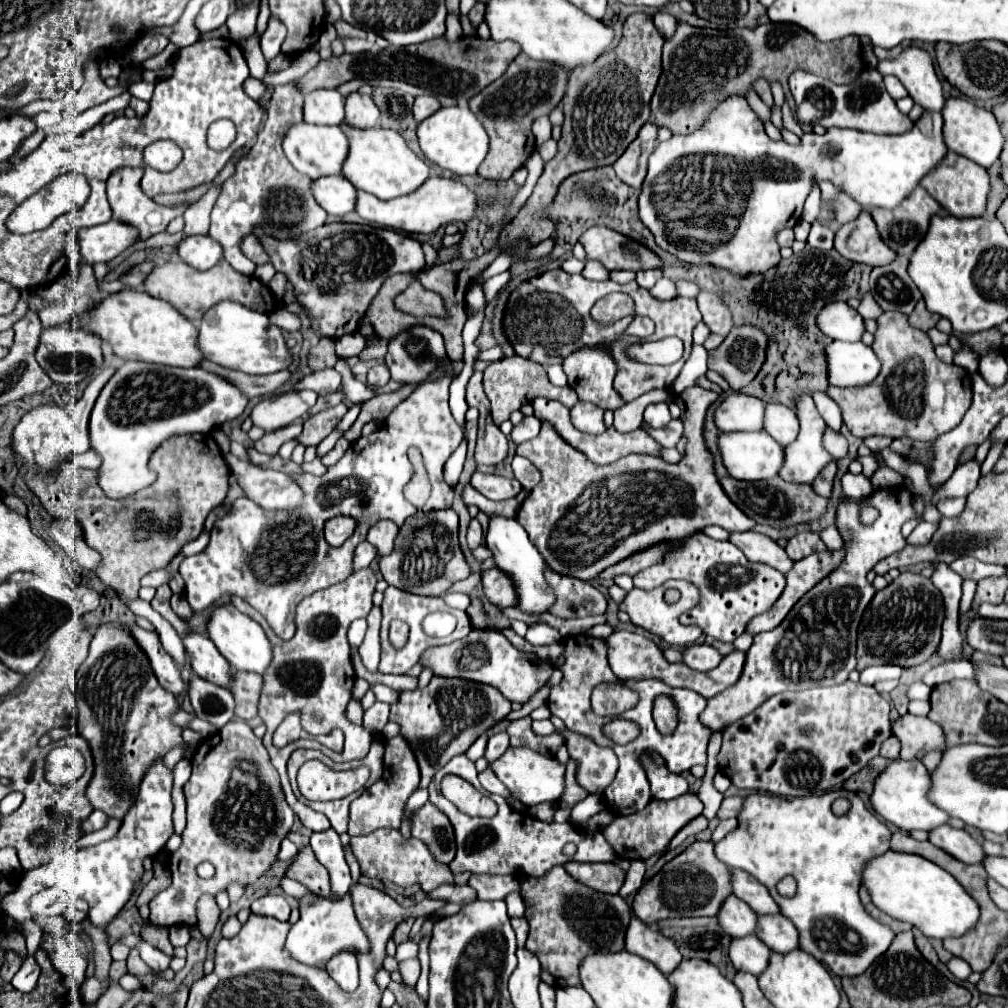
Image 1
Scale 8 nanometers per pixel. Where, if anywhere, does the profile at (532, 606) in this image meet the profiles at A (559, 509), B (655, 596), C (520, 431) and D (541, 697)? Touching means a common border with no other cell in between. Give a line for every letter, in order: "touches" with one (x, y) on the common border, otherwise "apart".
A: touches (531, 541)
B: apart
C: apart
D: apart

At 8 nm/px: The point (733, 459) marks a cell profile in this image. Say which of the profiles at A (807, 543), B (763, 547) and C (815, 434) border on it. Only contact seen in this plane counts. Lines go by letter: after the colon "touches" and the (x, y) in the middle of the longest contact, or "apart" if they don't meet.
A: apart
B: apart
C: touches (782, 462)

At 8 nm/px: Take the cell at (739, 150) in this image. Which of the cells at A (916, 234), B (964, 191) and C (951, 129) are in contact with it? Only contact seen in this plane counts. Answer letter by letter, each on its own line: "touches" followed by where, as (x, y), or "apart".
A: touches (898, 204)
B: touches (934, 168)
C: touches (943, 133)

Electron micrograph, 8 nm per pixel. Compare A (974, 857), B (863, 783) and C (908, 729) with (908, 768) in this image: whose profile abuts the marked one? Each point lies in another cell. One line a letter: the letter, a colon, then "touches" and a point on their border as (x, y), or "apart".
A: touches (939, 825)
B: touches (879, 775)
C: touches (910, 760)

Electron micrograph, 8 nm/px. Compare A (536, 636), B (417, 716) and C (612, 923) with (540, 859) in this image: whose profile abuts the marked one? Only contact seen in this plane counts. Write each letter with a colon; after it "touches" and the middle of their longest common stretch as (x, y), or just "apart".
A: apart
B: touches (444, 765)
C: touches (543, 875)

